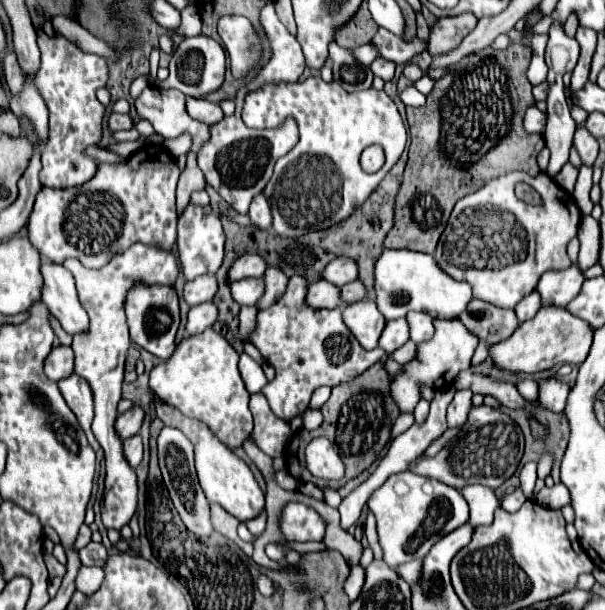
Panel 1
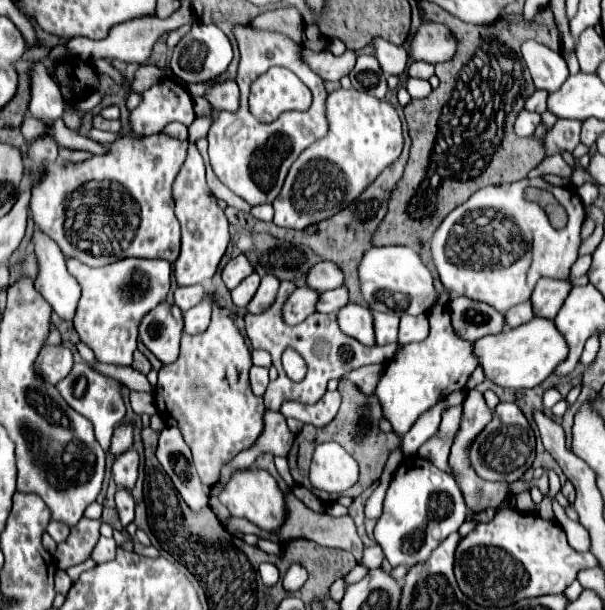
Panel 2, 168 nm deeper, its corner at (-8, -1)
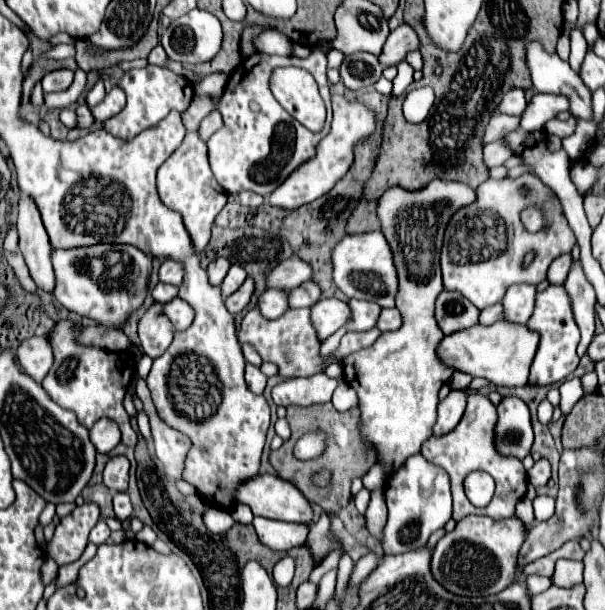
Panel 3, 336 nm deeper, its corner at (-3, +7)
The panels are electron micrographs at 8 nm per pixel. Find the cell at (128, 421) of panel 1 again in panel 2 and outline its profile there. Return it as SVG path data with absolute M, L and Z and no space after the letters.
M122 423L116 427L114 435L112 435L112 443L110 443L110 453L112 455L120 455L124 451L128 451L132 447L132 425Z

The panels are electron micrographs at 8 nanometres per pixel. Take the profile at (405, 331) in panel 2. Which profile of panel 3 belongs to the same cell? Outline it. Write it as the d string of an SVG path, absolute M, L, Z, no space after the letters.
M397 307L381 311L377 329L381 329L381 331L397 331L397 329L401 329L401 325L403 325L403 317L401 317Z

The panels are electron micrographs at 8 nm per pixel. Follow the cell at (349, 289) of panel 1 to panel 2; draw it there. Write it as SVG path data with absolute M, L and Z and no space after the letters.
M346 287L342 289L334 289L334 291L326 291L320 293L318 299L318 311L320 313L336 313L336 309L340 309L344 303L348 303L348 291Z

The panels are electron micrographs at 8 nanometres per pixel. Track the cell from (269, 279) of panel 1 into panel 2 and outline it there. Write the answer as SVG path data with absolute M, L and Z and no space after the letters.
M272 275L262 277L262 281L260 281L260 287L258 287L256 295L252 297L252 301L250 301L250 303L248 303L248 307L246 307L246 309L248 309L248 313L262 313L264 309L268 309L268 307L272 305L274 297L276 297L278 285L280 285L280 281L278 281L276 277L272 277Z

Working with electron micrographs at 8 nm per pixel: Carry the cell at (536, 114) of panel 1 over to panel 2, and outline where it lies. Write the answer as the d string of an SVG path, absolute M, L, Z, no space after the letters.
M520 111L516 121L514 121L514 133L518 137L530 137L534 133L534 129L540 123L540 115L538 113L530 113L530 111Z

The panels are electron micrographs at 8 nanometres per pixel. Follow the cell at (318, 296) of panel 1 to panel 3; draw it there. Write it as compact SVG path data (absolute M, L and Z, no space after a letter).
M267 289L259 297L259 309L267 319L279 319L285 311L289 311L289 291L283 289Z

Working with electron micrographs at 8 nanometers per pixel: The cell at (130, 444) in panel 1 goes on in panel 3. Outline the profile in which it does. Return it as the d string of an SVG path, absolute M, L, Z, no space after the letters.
M115 455L107 461L103 471L103 483L111 491L127 491L127 477L129 477L129 461L125 455Z

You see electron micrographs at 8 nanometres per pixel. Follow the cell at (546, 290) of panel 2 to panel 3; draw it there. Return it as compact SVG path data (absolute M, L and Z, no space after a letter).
M527 283L511 285L503 297L505 319L515 323L527 323L535 309L535 295L537 295L537 285L527 285Z

